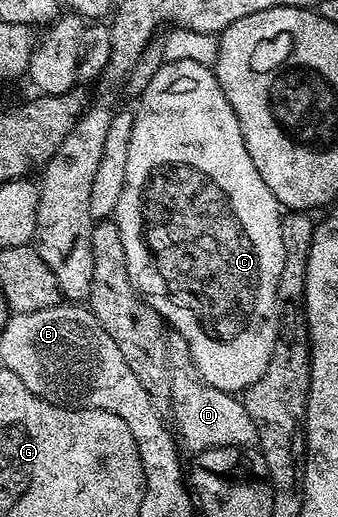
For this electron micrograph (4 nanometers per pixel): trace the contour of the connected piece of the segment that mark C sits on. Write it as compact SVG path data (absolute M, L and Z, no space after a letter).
M195 60L166 62L159 68L159 72L155 72L151 84L147 84L145 91L139 95L138 102L141 103L133 114L131 140L127 144L127 176L123 180L123 192L119 196L115 211L115 221L123 240L123 252L127 256L127 272L131 276L131 284L154 312L160 314L172 329L174 326L181 333L181 338L193 357L192 369L197 377L211 384L211 388L240 395L251 384L255 384L255 380L259 380L263 372L267 372L271 352L275 352L275 340L281 323L277 312L277 289L279 272L283 272L285 259L281 227L283 207L275 200L271 188L263 184L263 176L259 176L259 168L255 168L255 160L251 160L251 152L247 152L239 120L219 84L216 73L210 67L195 64Z

